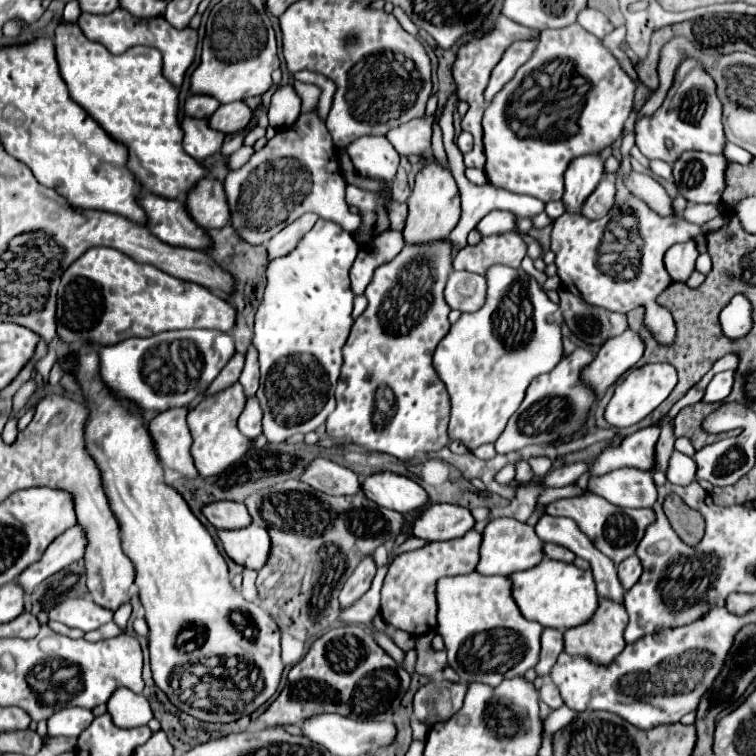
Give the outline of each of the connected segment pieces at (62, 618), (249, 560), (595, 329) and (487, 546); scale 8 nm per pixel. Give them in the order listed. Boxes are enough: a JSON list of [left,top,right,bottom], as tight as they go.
[[50,600,114,632],[218,524,270,570],[558,288,628,346],[476,518,544,576]]

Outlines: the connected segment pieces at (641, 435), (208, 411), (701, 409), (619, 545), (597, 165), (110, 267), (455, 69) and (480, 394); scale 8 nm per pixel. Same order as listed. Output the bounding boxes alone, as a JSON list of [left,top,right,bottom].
[[590,426,660,476],[188,384,250,476],[674,404,741,450],[546,492,656,564],[562,147,612,212],[58,248,234,346],[452,16,536,168],[434,266,562,450]]

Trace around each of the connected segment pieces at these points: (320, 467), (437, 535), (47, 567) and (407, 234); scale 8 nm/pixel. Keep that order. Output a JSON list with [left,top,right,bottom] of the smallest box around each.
[[302,458,362,496],[412,504,476,540],[16,524,86,594],[404,160,460,244]]

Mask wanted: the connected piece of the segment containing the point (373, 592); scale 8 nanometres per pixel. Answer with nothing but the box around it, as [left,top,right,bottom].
[340,566,388,624]

